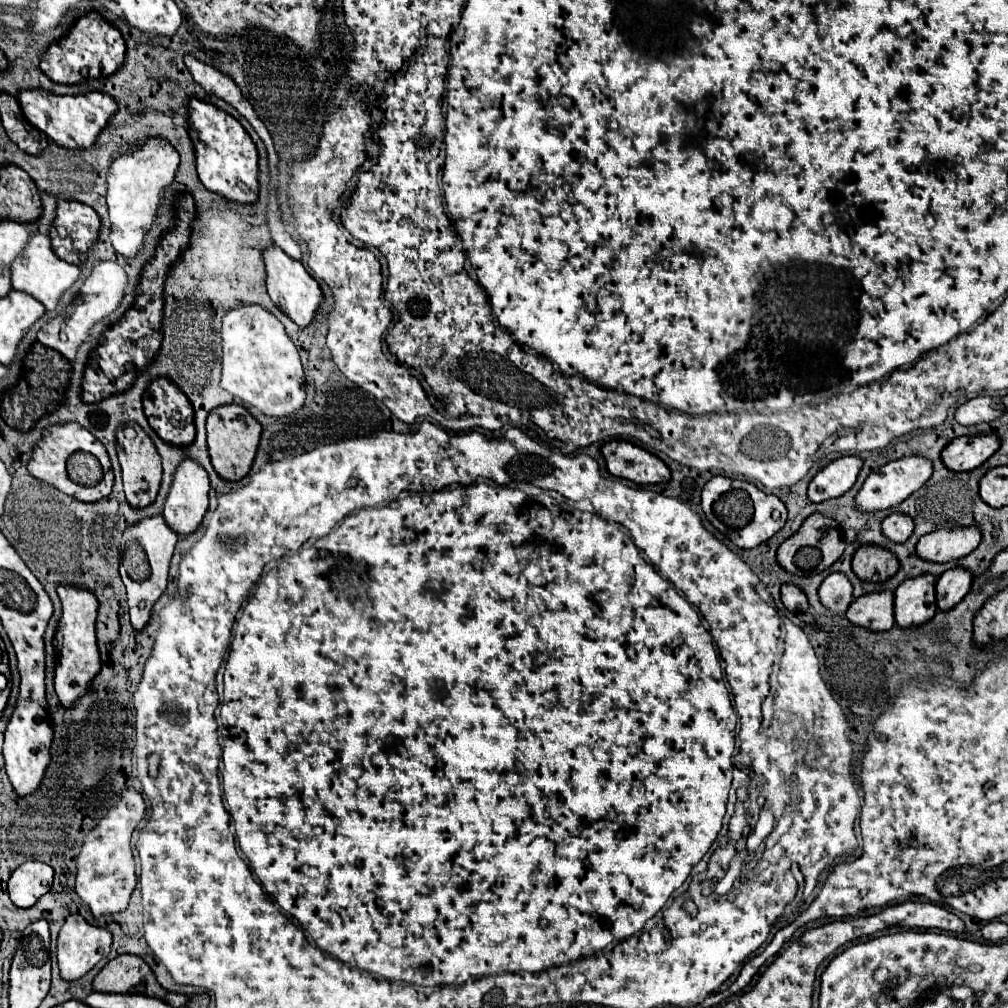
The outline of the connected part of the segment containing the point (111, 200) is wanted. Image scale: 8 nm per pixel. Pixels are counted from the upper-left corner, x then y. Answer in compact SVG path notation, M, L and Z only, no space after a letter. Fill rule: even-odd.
M150 138L138 150L116 158L108 172L108 210L112 232L110 240L118 254L124 258L136 258L144 248L144 238L152 230L158 218L158 208L164 198L166 186L170 186L178 172L178 152L166 144L166 140Z

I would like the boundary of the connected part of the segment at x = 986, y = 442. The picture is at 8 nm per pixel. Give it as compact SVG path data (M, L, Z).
M962 436L944 448L940 458L952 472L970 472L988 460L996 448L998 440L994 440L994 436Z

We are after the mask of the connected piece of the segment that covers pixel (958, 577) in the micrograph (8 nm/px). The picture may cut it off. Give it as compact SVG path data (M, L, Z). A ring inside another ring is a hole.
M954 568L950 572L944 572L936 582L936 606L940 612L950 610L956 606L972 586L972 574L962 572L962 568Z

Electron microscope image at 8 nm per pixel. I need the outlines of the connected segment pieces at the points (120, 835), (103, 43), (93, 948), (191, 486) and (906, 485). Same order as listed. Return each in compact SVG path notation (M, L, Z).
M126 786L126 792L122 792L122 800L108 810L108 816L100 820L100 824L92 830L84 840L84 846L78 856L78 874L76 874L76 892L78 896L90 906L92 914L96 918L100 916L112 916L118 912L124 912L130 894L136 886L136 864L132 856L132 834L136 826L146 816L146 804L138 790L132 786Z
M92 12L80 18L66 38L62 38L58 44L52 44L46 50L40 68L50 80L58 84L80 84L84 80L112 76L124 66L124 60L126 60L126 44L122 34L112 24L108 24L98 14Z
M80 914L68 916L58 936L58 966L64 980L78 980L108 956L112 936L88 924Z
M184 460L174 474L162 512L172 532L178 536L196 532L208 510L208 490L210 482L206 470L194 460Z
M906 456L906 458L900 458L900 460L888 462L878 472L870 474L864 480L860 492L856 494L854 506L856 506L856 510L860 510L864 514L876 514L876 512L882 512L882 510L890 510L890 508L898 506L902 500L906 500L920 486L924 486L930 476L932 476L932 464L926 458Z

